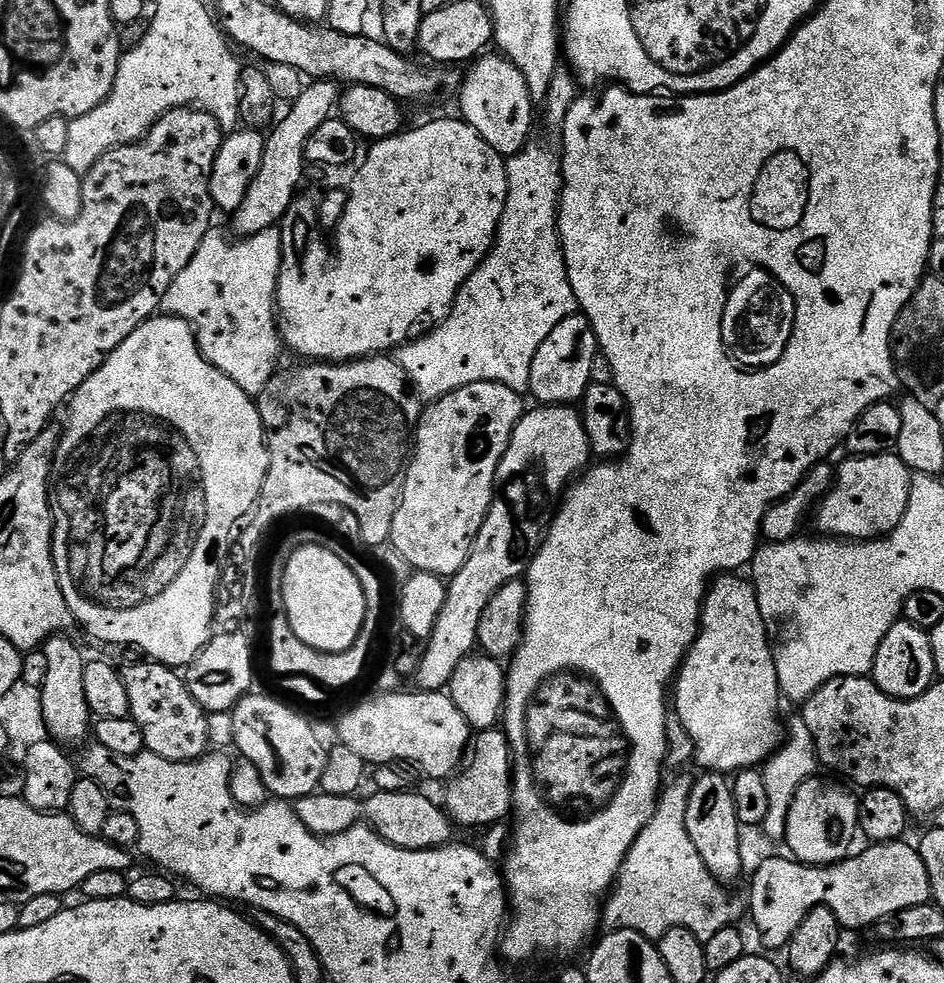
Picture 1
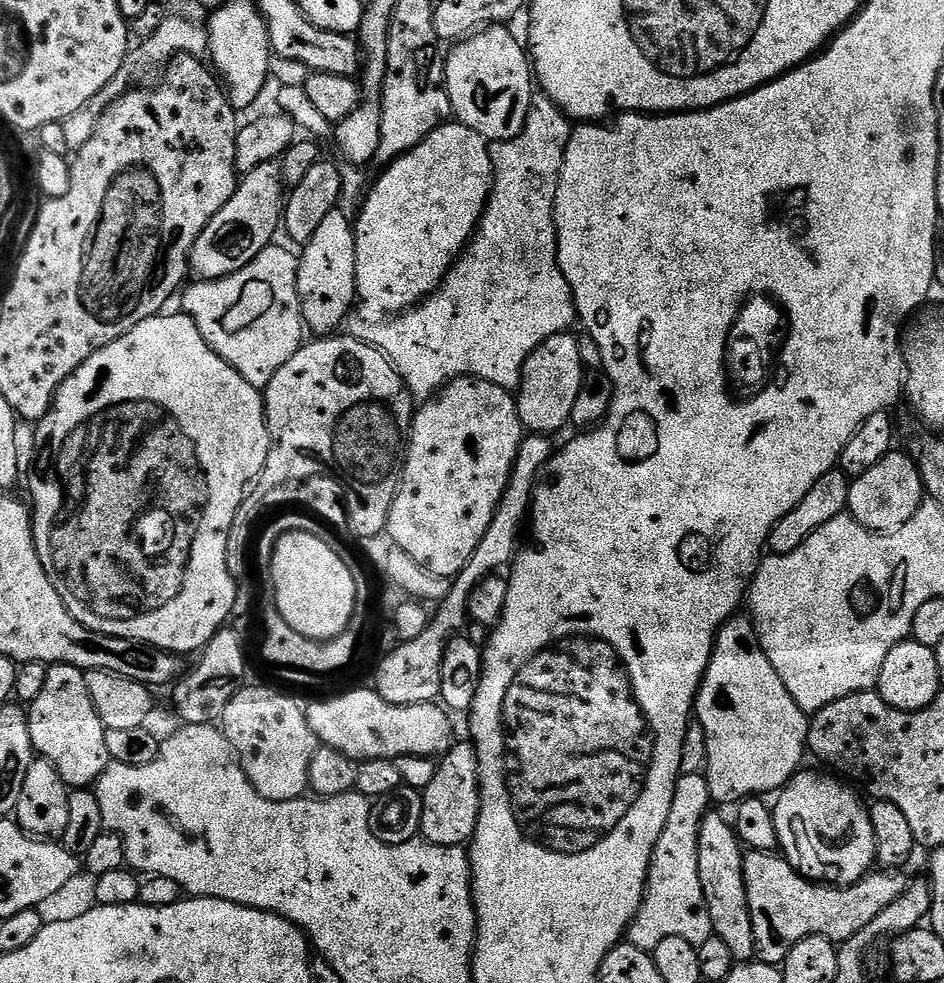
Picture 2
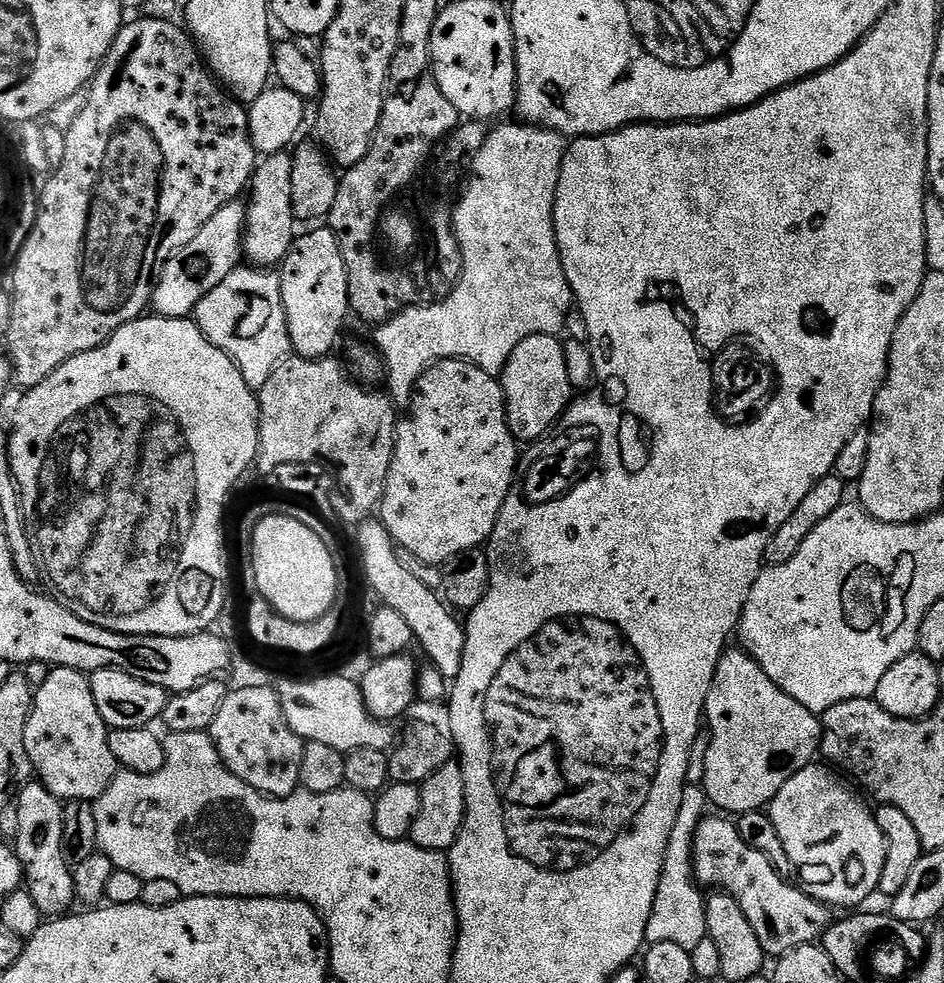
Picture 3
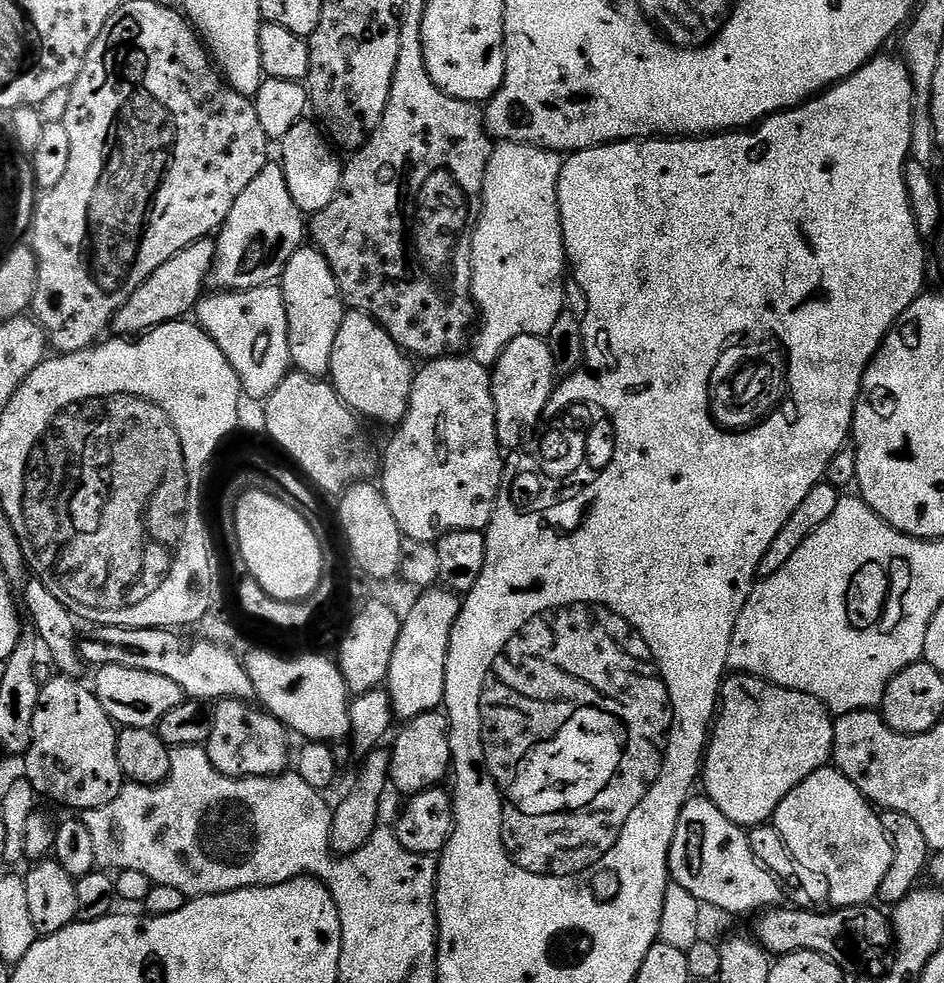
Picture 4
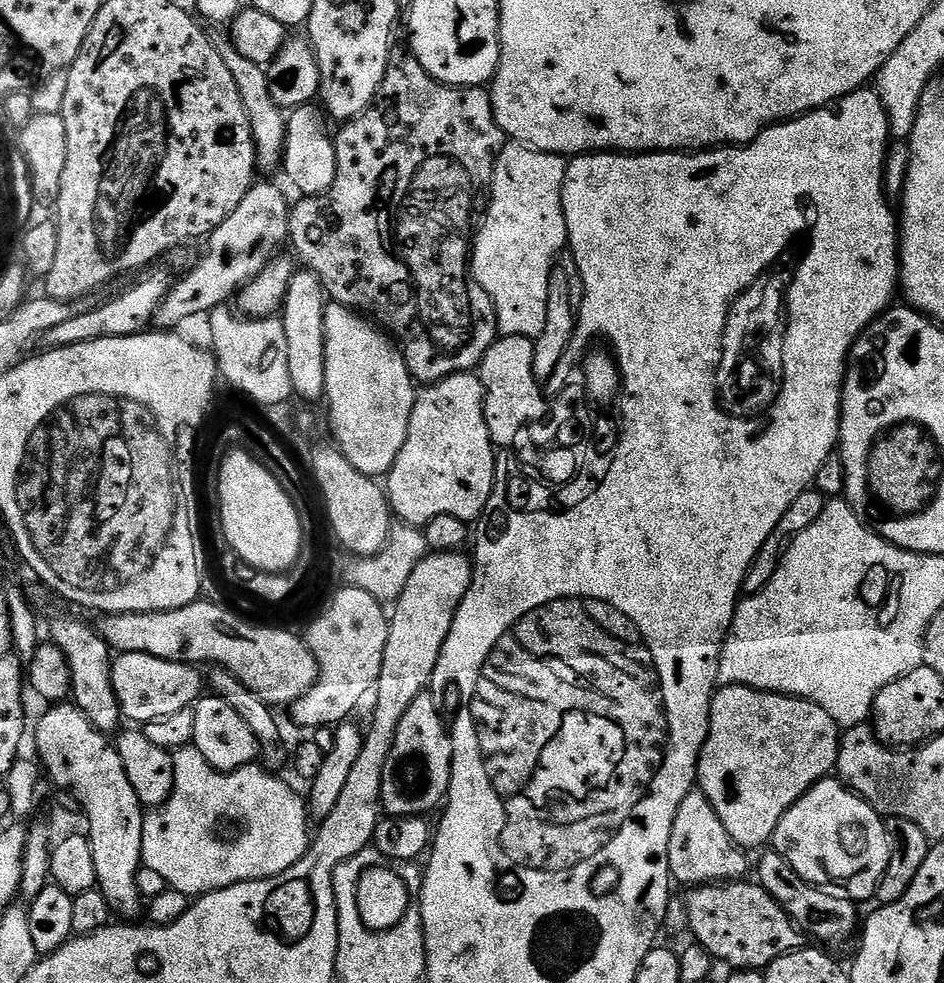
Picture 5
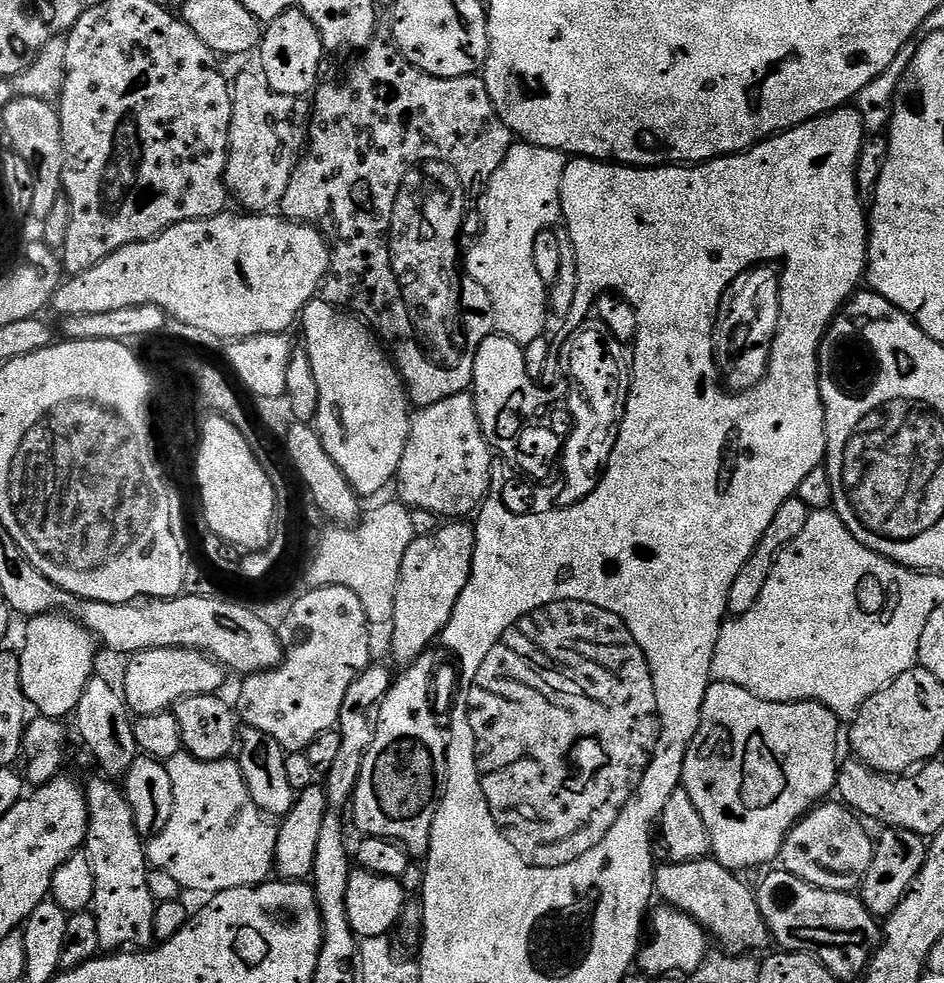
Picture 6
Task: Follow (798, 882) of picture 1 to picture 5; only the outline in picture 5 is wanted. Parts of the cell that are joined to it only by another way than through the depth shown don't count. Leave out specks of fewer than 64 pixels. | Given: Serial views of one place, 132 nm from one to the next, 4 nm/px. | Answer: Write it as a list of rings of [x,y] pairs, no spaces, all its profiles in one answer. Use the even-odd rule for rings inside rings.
[[[688,792],[678,806],[674,830],[670,830],[668,868],[672,871],[673,881],[680,883],[681,880],[687,886],[739,881],[750,872],[750,864],[748,868],[748,860],[744,856],[747,856],[745,849],[737,846],[726,834],[726,828],[722,826],[718,814],[714,814],[703,792]]]

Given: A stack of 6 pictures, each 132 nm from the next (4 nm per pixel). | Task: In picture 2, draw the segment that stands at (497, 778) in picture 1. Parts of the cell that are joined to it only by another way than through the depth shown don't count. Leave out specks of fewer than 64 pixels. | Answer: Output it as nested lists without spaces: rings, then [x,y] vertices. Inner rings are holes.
[[[453,743],[447,752],[439,757],[434,778],[422,789],[422,818],[420,836],[438,846],[459,848],[471,841],[478,814],[480,813],[480,775],[476,750],[471,743]]]

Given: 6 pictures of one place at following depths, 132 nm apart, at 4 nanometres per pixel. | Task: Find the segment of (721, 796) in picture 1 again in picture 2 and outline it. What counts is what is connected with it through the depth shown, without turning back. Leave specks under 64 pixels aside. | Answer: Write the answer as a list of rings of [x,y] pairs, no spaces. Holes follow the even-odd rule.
[[[715,810],[709,811],[700,823],[696,835],[698,878],[704,891],[704,905],[710,914],[712,934],[722,938],[730,950],[733,961],[748,962],[756,956],[754,926],[750,922],[750,906],[744,885],[745,849],[736,835],[735,827],[728,824]]]

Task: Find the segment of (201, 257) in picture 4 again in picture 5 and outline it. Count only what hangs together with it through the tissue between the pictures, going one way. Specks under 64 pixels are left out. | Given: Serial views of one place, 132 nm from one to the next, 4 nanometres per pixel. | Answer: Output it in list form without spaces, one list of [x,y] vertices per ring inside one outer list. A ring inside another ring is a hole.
[[[149,271],[149,276],[141,275],[137,284],[129,286],[125,292],[117,294],[113,300],[100,304],[97,308],[90,308],[86,312],[73,314],[62,326],[54,326],[42,337],[48,348],[65,348],[82,342],[94,342],[102,338],[118,338],[119,336],[136,336],[145,331],[156,315],[158,306],[166,298],[170,287],[170,279],[164,272]],[[144,276],[144,277],[143,277]]]

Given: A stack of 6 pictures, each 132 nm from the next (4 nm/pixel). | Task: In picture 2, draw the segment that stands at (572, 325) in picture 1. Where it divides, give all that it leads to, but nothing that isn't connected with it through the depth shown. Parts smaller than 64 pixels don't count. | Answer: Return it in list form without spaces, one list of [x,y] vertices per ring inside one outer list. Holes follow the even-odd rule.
[[[559,332],[546,338],[546,342],[542,342],[542,346],[538,346],[538,350],[530,354],[530,358],[526,358],[526,366],[522,370],[520,387],[515,398],[518,418],[529,433],[553,434],[552,432],[558,431],[564,423],[567,425],[571,421],[574,398],[578,398],[585,371],[580,341],[568,332]]]

